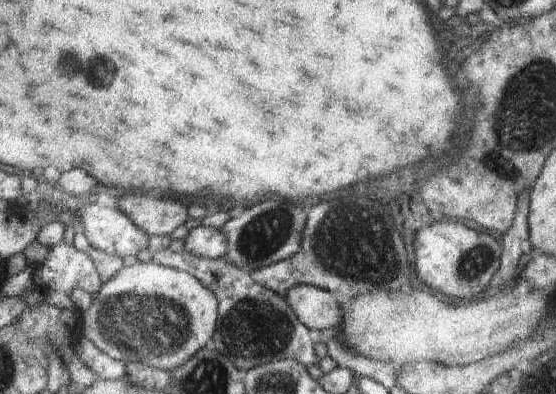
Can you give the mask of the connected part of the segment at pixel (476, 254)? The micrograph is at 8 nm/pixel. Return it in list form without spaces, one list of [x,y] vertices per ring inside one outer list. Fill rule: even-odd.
[[[432,222],[414,234],[414,268],[418,280],[421,280],[440,294],[450,298],[472,300],[488,285],[491,276],[499,267],[498,242],[490,235],[476,232],[461,223]]]

